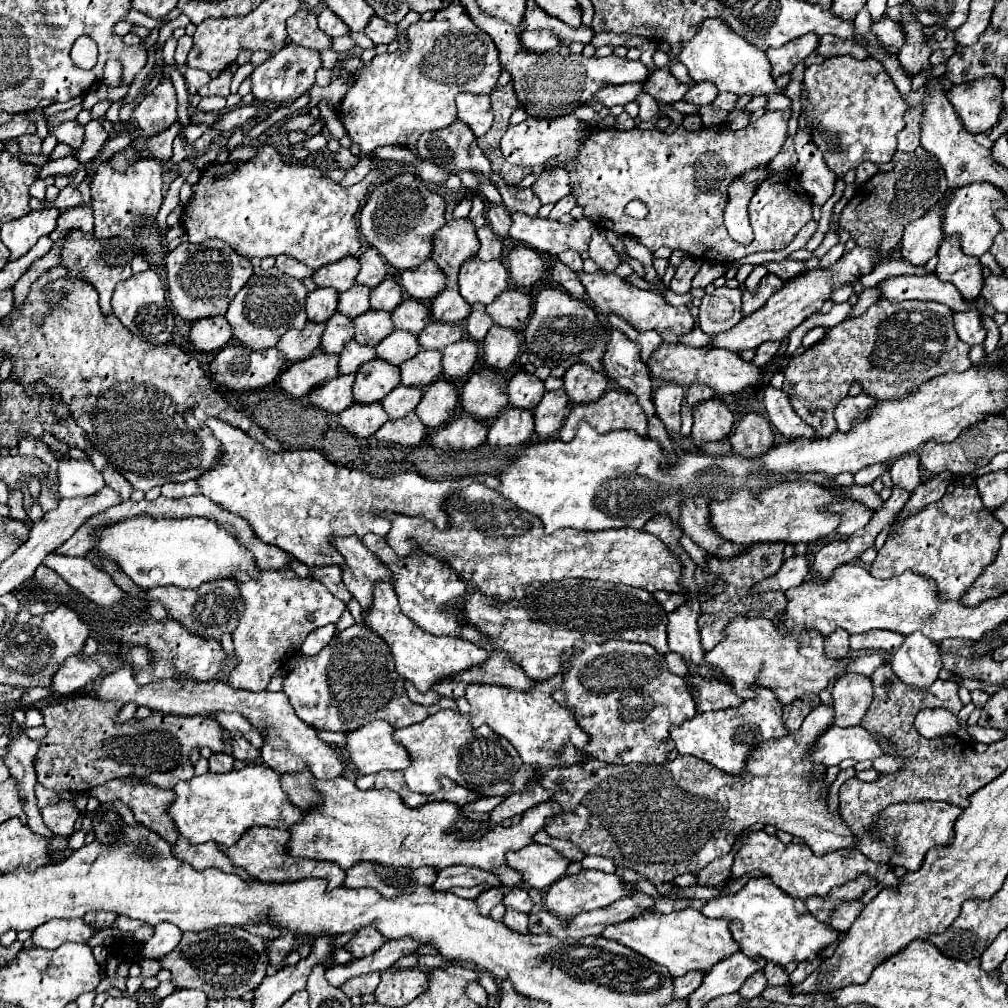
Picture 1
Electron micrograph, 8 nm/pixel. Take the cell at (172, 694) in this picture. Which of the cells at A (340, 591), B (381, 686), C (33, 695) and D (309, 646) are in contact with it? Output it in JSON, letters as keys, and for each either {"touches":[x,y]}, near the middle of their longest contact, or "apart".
{"A":"apart","B":{"touches":[296,713]},"C":"apart","D":"apart"}

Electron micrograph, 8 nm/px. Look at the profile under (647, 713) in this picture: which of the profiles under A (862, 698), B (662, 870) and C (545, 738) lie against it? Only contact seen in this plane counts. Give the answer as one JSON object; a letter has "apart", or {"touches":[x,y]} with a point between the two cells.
{"A":"apart","B":{"touches":[634,762]},"C":{"touches":[571,712]}}

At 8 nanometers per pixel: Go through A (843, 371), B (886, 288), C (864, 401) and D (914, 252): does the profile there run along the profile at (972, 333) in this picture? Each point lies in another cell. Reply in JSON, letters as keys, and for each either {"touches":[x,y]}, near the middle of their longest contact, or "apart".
{"A":{"touches":[957,333]},"B":{"touches":[964,310]},"C":"apart","D":"apart"}

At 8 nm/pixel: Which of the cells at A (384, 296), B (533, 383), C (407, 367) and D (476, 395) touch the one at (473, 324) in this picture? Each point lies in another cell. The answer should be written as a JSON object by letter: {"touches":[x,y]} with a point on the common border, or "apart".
{"A":"apart","B":"apart","C":"apart","D":"apart"}

